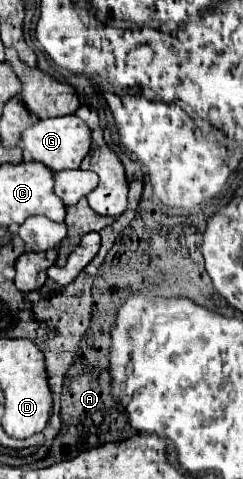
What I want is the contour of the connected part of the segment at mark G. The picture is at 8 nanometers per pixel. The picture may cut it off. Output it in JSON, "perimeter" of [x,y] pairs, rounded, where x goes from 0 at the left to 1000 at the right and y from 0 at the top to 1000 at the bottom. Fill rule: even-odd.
{"perimeter":[[[313,240],[173,248],[173,253],[123,261],[107,273],[91,273],[91,282],[82,282],[82,307],[91,307],[99,324],[107,324],[107,332],[156,336],[156,340],[189,344],[214,357],[321,353],[337,328],[354,328],[354,319],[370,311],[370,269]]]}

